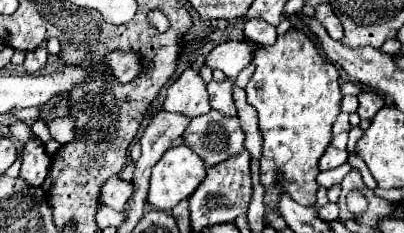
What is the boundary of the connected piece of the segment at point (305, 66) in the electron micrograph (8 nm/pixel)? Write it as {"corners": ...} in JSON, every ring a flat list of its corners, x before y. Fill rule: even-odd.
{"corners":[[290,29,284,35,278,35,274,45,262,45,260,51,254,55,254,77,246,85,246,95,248,103,258,111,258,121,260,121,260,131,264,137,262,143,262,159,260,159,260,173,262,173,262,183,266,187,266,211,276,209,278,195,282,191,290,193,294,201,300,205,314,205,316,201,316,175,318,175,318,159,332,141,332,123,336,121,340,113,340,73,334,67,334,63,328,63,324,55,320,55,320,49,316,45,316,39,312,35,304,33,302,29],[278,175,284,175,284,187,280,189,276,185]]}

